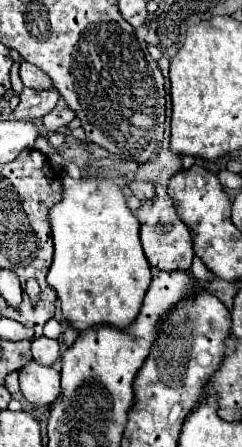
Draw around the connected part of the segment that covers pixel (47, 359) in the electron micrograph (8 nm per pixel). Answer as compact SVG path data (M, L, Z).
M39 337L33 339L31 351L33 351L33 359L43 363L43 365L53 365L59 359L59 341L57 339L49 339L49 337Z

